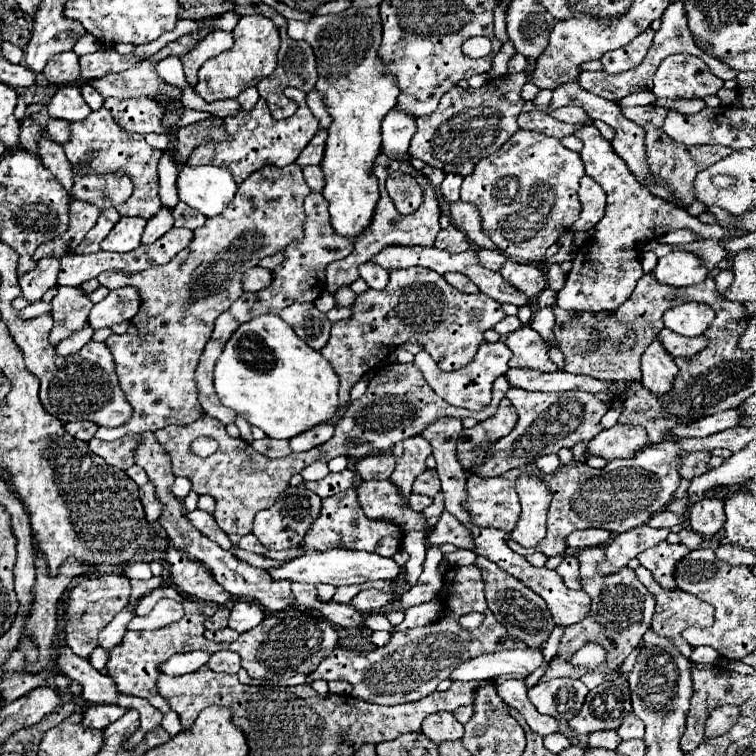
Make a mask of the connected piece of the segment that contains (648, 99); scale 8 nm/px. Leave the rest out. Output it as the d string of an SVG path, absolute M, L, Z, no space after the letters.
M628 95L618 105L630 107L630 105L654 105L654 103L656 103L656 95Z

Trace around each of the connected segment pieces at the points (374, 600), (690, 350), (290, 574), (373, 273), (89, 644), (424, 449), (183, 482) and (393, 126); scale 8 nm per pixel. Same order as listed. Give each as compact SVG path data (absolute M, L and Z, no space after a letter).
M364 589L360 591L354 599L352 599L352 607L358 611L376 611L382 609L384 605L388 605L390 601L394 601L398 597L396 589L388 589L388 591L378 591L378 589Z
M662 329L658 333L658 339L662 341L664 349L672 357L690 357L690 355L696 355L708 343L708 339L704 335L700 335L700 337L682 337L682 335L676 335L676 333L668 331L668 329Z
M326 549L326 551L312 551L302 557L290 559L282 563L280 567L266 569L272 579L290 579L300 583L330 583L330 585L352 585L352 583L364 583L374 579L398 579L400 567L394 559L366 553L366 551L350 551L350 549Z
M368 261L360 267L360 277L368 283L368 287L372 289L384 289L386 283L388 283L388 271L378 267L376 263Z
M120 573L100 575L94 579L82 579L68 595L68 609L64 613L64 633L68 647L80 655L90 657L90 653L98 647L98 633L114 619L122 607L126 607L130 595L130 583Z
M416 435L406 441L396 443L392 447L392 453L396 457L396 469L390 475L390 483L398 487L404 507L406 507L410 489L412 489L412 479L416 479L420 473L426 471L426 457L432 453L432 447L428 441Z
M176 477L174 481L174 487L172 487L172 493L176 499L184 499L192 489L192 484L189 479L184 477Z
M392 109L382 121L382 151L388 159L402 161L410 151L410 139L416 133L414 117Z

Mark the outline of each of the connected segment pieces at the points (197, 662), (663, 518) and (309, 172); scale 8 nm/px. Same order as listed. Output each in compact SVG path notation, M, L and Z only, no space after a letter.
M190 651L190 653L172 655L162 665L162 673L166 673L166 675L186 675L186 673L194 673L196 669L200 669L208 661L208 657L210 657L210 653L204 653L204 651Z
M660 511L660 513L656 513L656 515L648 521L648 525L654 527L654 529L674 527L674 525L680 525L684 519L686 519L684 515L674 515L674 513L670 513L670 511Z
M306 165L306 167L302 167L302 171L304 171L304 179L306 179L308 187L312 191L320 193L324 189L324 173L322 173L322 169L318 165Z

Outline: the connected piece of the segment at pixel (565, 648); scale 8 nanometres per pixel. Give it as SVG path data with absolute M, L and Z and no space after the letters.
M602 547L576 551L576 559L580 561L582 591L586 591L590 595L592 609L590 609L590 615L586 615L586 619L582 619L574 627L566 627L566 631L560 639L558 655L551 660L539 682L559 677L580 679L588 671L572 667L570 657L588 641L596 641L596 643L604 645L607 652L606 665L608 665L608 669L617 669L618 665L621 665L642 641L646 629L650 629L650 621L652 621L654 607L656 607L656 597L648 591L648 587L644 587L638 581L636 573L630 567L622 567L622 571L616 571L610 575L600 575L598 565L604 561L602 555L604 555Z

